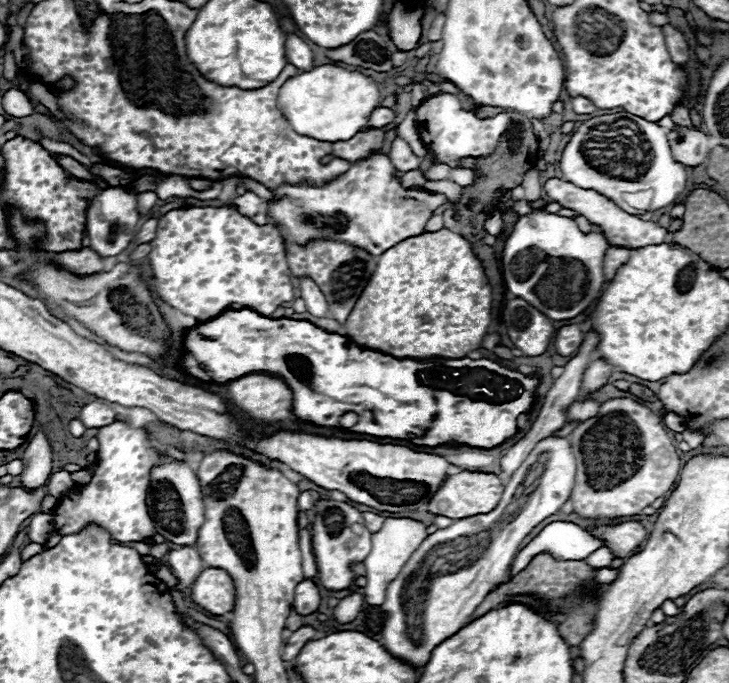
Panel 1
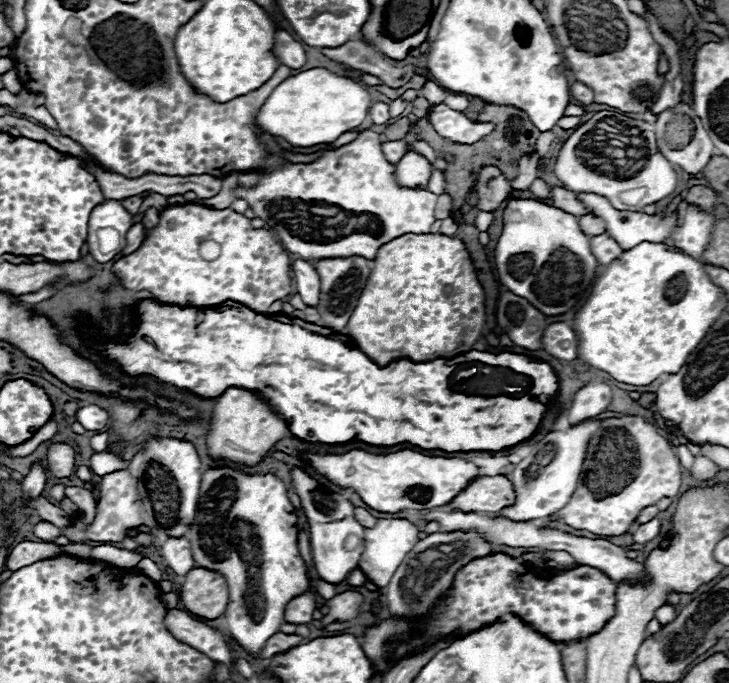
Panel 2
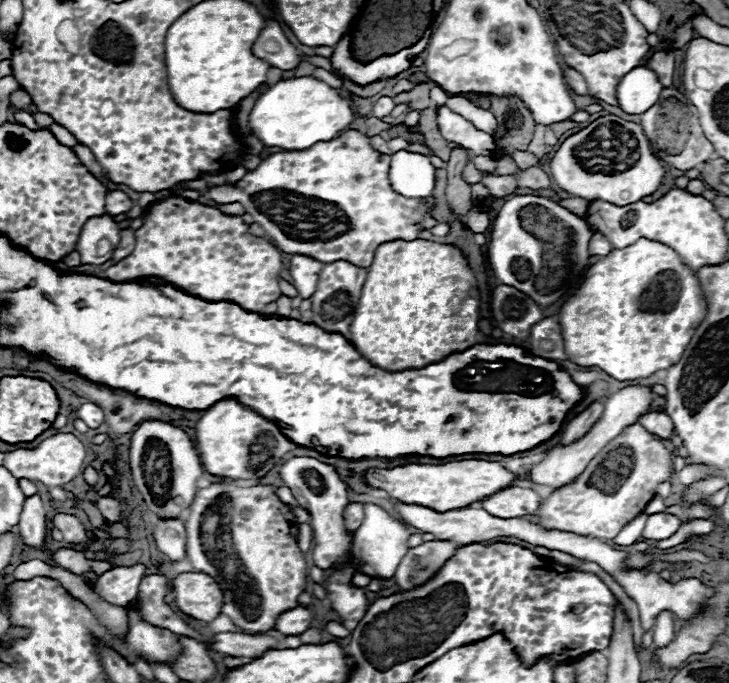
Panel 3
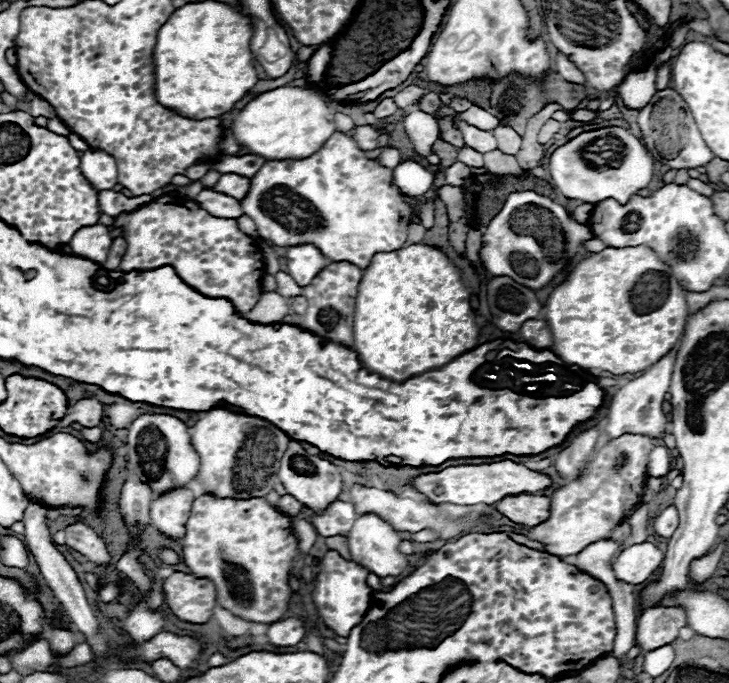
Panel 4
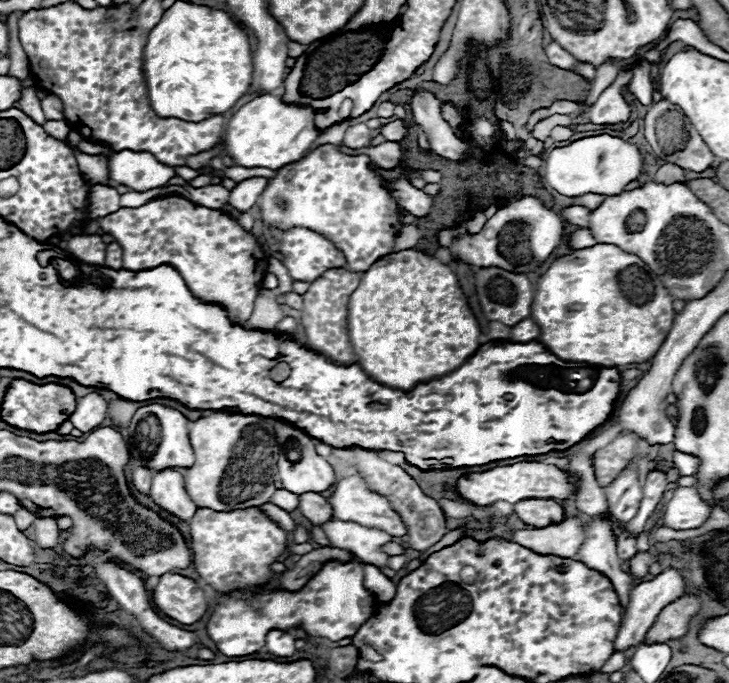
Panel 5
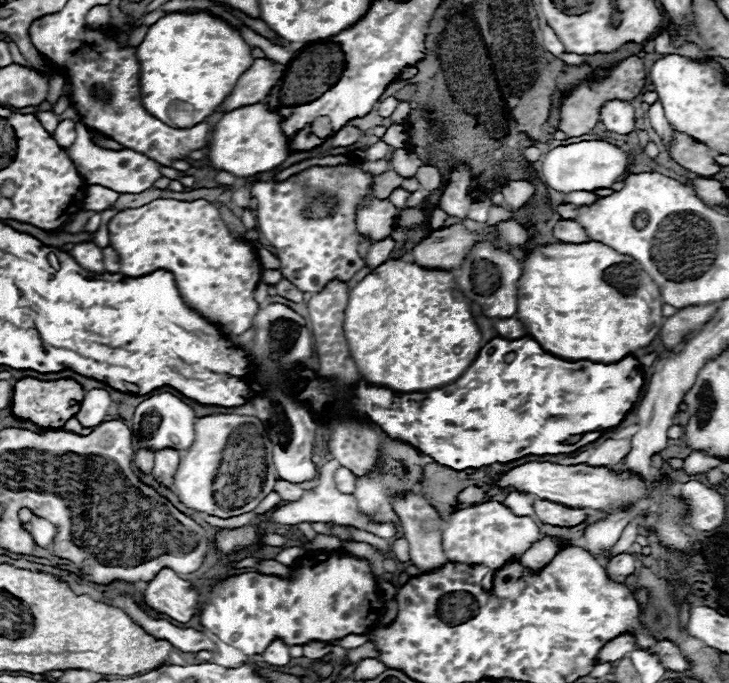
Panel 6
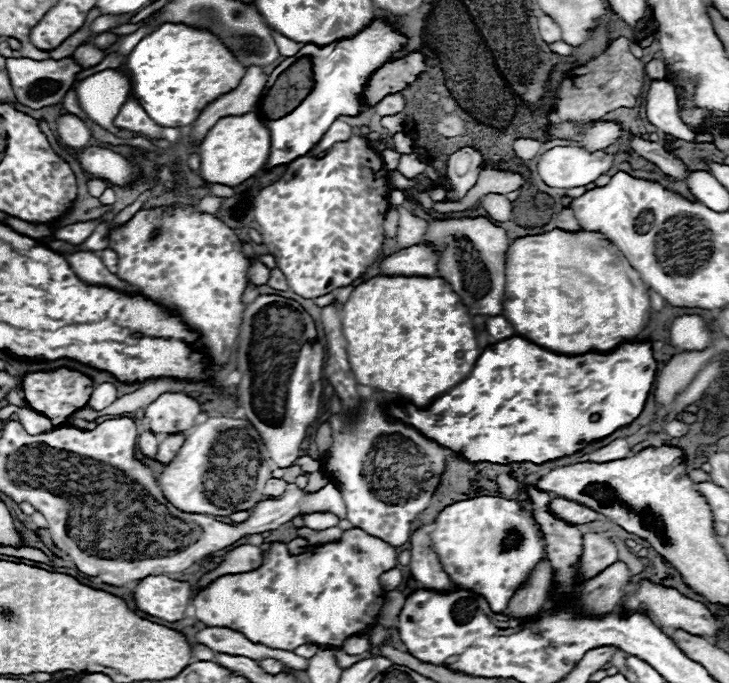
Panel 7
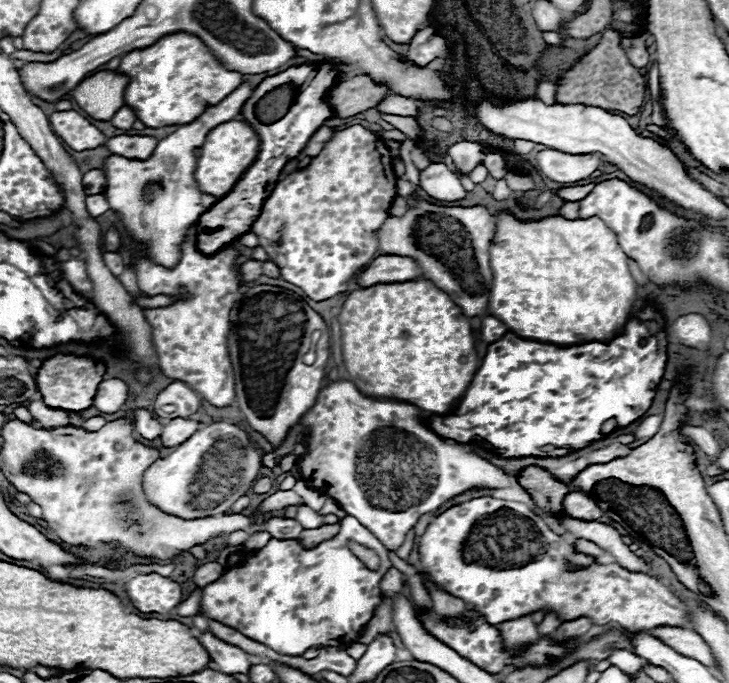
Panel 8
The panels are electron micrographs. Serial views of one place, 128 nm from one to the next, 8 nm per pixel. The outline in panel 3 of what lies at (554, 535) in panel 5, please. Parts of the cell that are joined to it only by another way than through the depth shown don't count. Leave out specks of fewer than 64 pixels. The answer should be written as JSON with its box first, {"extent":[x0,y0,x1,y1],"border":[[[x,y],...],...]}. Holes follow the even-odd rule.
{"extent":[538,424,672,540],"border":[[[640,424],[628,426],[614,442],[608,442],[602,452],[598,452],[586,470],[570,484],[554,490],[540,506],[538,512],[538,524],[544,526],[546,530],[562,530],[562,532],[572,532],[578,536],[592,536],[598,540],[612,540],[632,518],[642,514],[646,504],[656,496],[656,486],[662,480],[672,478],[672,454],[664,448],[664,442],[650,434],[646,428]]]}

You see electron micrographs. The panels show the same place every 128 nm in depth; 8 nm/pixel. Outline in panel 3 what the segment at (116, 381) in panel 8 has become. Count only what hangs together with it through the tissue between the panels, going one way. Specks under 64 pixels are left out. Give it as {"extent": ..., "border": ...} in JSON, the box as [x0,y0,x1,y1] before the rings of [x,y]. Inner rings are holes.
{"extent":[76,402,104,428],"border":[[[92,402],[82,404],[76,414],[78,414],[80,420],[86,422],[88,428],[98,428],[98,426],[104,422],[104,412],[102,412],[102,408],[96,406],[96,404],[92,404]]]}

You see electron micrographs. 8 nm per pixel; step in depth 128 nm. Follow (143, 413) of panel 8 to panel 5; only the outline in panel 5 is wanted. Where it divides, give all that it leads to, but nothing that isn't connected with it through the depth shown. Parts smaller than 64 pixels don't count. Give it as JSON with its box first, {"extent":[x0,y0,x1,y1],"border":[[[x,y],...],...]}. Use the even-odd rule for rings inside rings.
{"extent":[132,466,152,494],"border":[[[138,466],[132,474],[132,482],[134,482],[134,490],[148,494],[152,484],[152,470],[148,470],[146,466]]]}

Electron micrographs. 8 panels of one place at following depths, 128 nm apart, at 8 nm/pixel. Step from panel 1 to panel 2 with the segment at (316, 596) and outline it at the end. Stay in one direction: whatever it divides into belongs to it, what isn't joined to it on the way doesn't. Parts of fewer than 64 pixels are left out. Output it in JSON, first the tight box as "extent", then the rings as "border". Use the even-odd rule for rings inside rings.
{"extent":[284,590,316,624],"border":[[[308,590],[306,594],[294,598],[294,602],[290,602],[290,606],[286,606],[284,620],[290,624],[308,624],[312,620],[314,608],[316,608],[314,594]]]}

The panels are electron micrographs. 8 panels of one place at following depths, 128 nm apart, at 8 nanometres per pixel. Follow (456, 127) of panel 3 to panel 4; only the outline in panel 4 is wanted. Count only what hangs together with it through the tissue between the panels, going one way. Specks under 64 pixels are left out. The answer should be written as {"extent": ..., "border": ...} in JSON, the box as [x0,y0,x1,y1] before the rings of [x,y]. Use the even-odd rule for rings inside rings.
{"extent":[458,120,496,152],"border":[[[458,120],[458,126],[462,130],[462,136],[464,136],[464,144],[474,148],[476,152],[492,152],[496,150],[496,138],[492,136],[492,132],[484,132],[476,126],[468,126],[466,122]]]}

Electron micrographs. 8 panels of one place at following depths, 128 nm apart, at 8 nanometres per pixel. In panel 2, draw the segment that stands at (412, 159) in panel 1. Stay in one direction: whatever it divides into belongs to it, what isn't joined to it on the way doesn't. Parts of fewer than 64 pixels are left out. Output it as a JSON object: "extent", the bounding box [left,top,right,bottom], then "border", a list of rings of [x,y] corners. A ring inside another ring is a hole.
{"extent":[382,140,408,164],"border":[[[398,140],[398,142],[384,142],[382,144],[382,154],[386,156],[388,162],[396,164],[404,154],[408,152],[408,146],[404,140]]]}

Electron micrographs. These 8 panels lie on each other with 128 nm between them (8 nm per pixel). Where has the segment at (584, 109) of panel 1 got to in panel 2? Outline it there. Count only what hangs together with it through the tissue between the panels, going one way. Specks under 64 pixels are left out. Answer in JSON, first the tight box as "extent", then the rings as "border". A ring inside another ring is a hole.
{"extent":[570,80,594,104],"border":[[[574,80],[574,82],[570,84],[570,94],[572,94],[572,98],[580,100],[582,104],[594,102],[594,92],[592,92],[586,84],[582,84],[582,82],[578,82],[578,80]]]}

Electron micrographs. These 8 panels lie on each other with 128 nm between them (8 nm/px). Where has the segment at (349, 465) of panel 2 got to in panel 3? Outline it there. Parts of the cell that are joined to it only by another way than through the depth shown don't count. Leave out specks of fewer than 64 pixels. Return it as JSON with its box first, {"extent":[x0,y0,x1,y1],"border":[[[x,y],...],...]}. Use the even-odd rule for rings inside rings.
{"extent":[366,460,516,510],"border":[[[460,460],[460,462],[448,462],[440,466],[428,466],[428,464],[406,464],[392,470],[368,470],[366,480],[370,486],[386,490],[392,498],[406,502],[406,504],[420,504],[434,510],[452,510],[462,508],[472,502],[480,502],[494,492],[514,486],[516,474],[506,470],[498,462],[486,462],[486,460]]]}

